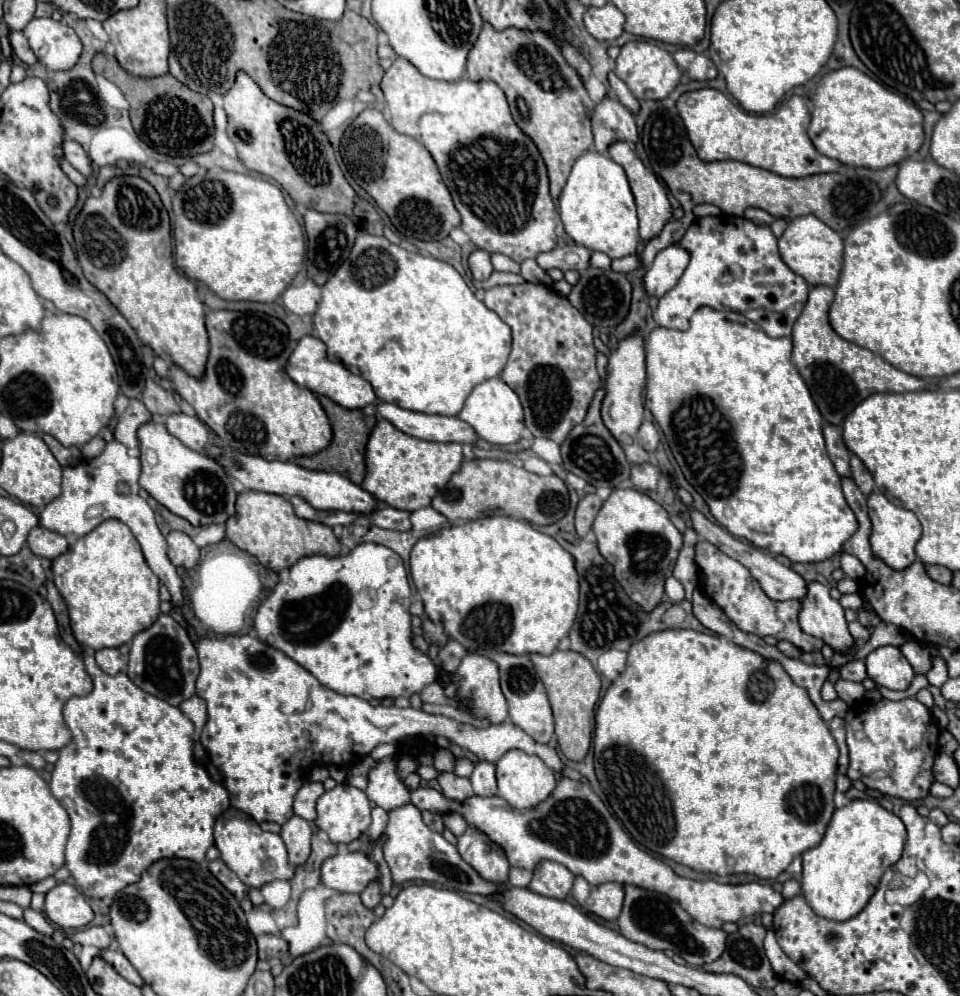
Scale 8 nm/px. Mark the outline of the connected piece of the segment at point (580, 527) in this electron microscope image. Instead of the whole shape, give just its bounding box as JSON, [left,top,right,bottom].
[575,495,603,537]

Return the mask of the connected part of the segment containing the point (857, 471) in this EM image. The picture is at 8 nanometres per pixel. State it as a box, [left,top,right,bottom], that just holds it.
[851,455,875,495]

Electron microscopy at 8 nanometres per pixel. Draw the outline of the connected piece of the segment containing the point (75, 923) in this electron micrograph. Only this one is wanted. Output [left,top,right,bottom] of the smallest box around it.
[43,883,93,929]

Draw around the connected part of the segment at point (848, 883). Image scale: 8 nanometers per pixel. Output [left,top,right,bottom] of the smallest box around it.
[801,799,907,921]

